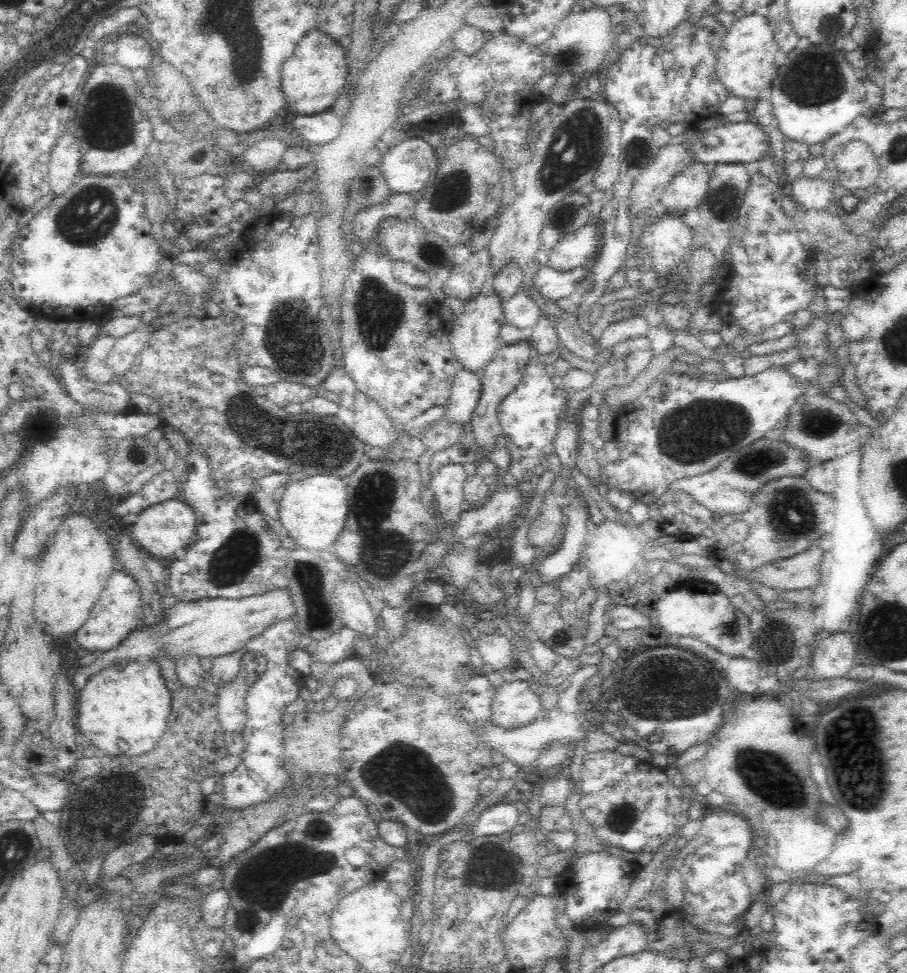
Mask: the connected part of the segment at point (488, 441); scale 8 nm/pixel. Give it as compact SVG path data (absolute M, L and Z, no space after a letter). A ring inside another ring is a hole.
M527 339L513 345L503 345L480 372L480 396L471 416L470 428L483 454L489 454L501 443L502 427L497 420L497 409L504 397L508 396L520 382L522 370L528 364L531 351Z

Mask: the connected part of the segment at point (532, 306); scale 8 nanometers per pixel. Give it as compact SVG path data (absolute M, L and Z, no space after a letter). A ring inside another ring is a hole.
M524 291L514 293L502 303L502 314L505 322L527 333L540 316L538 305L525 296Z

